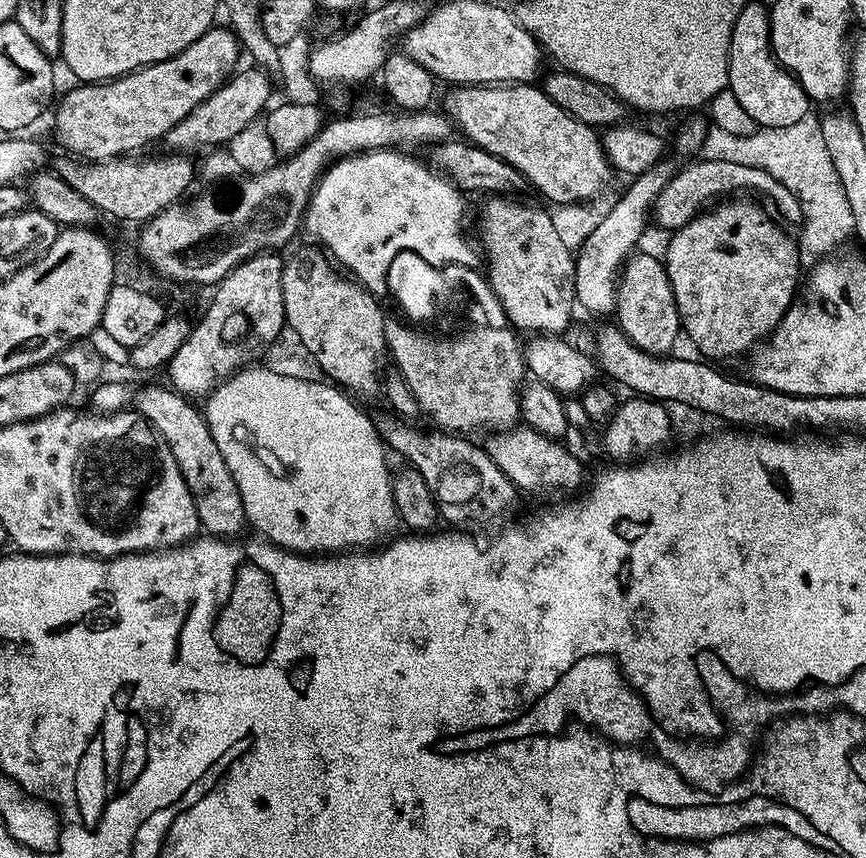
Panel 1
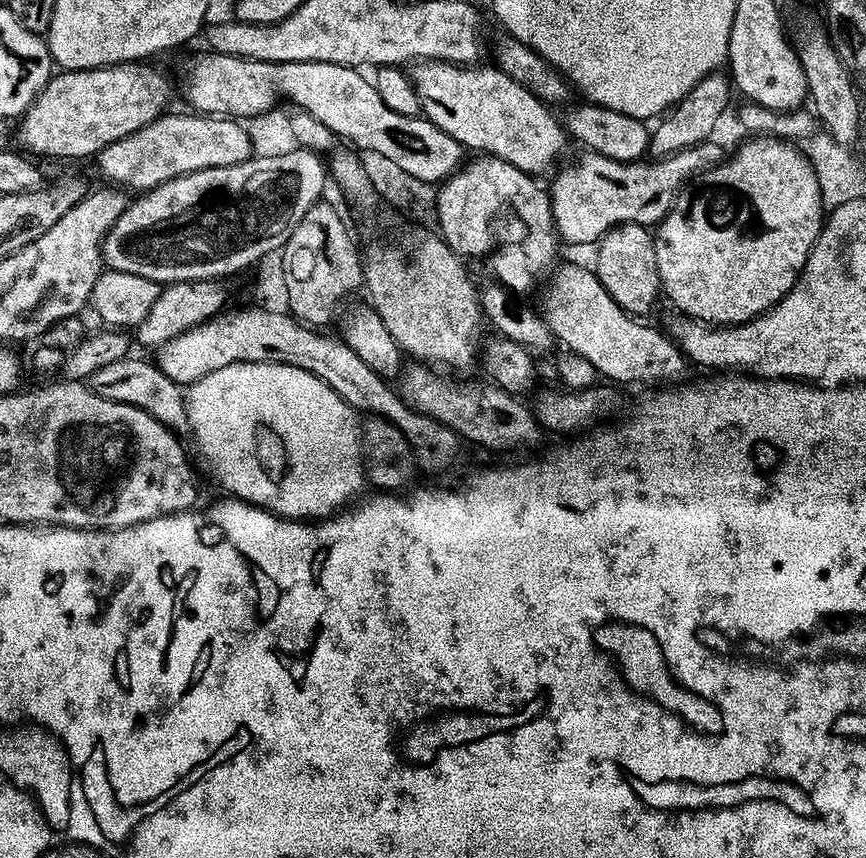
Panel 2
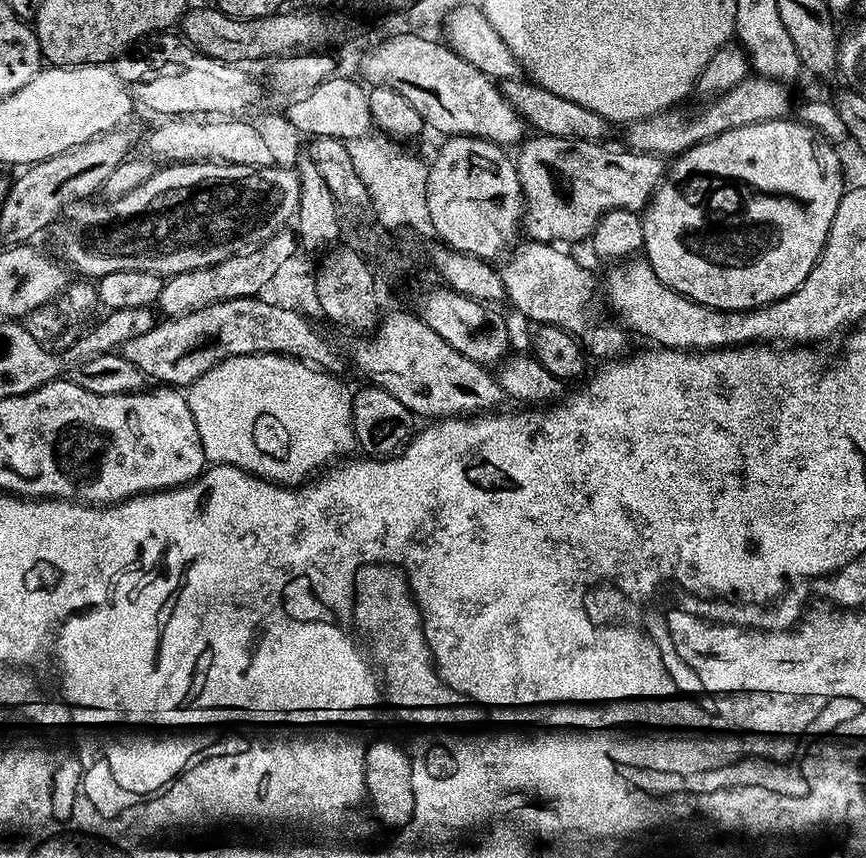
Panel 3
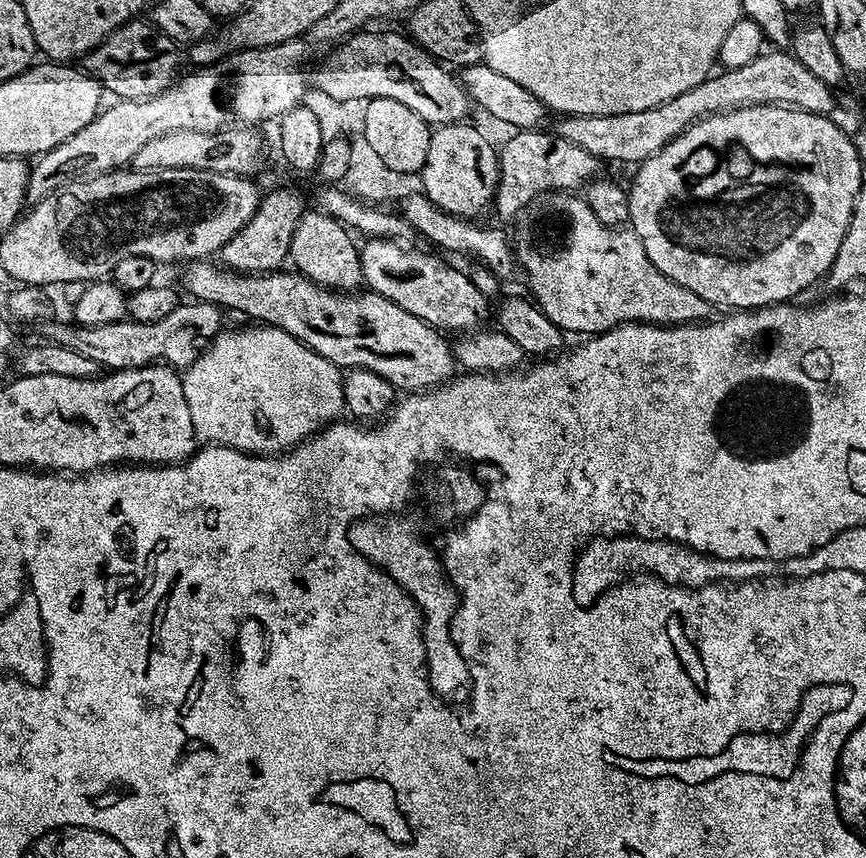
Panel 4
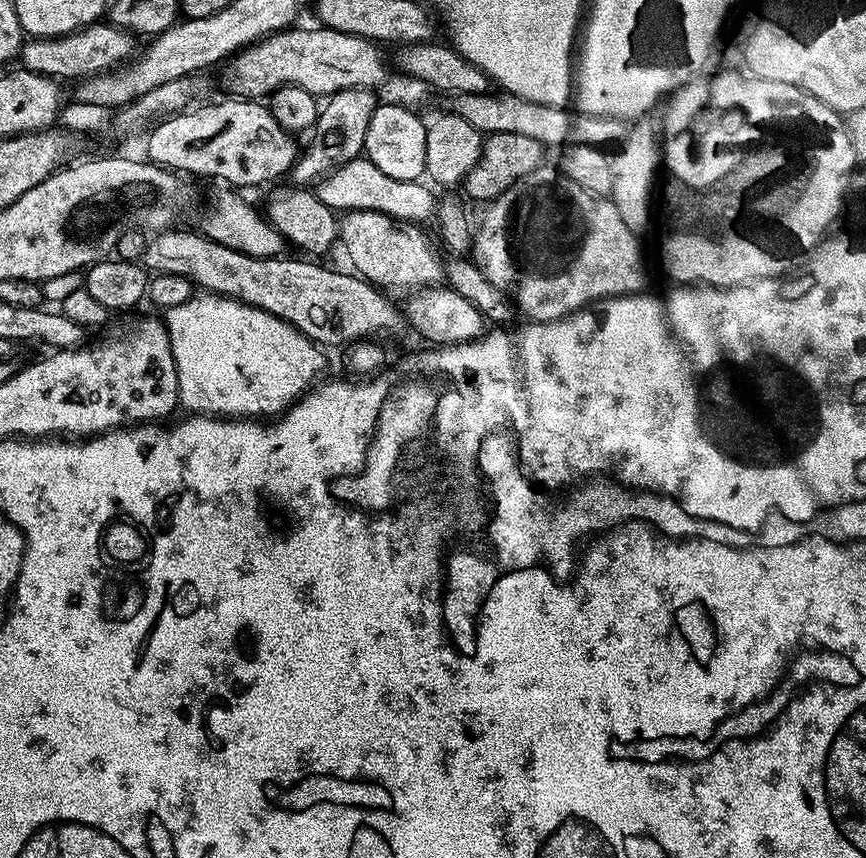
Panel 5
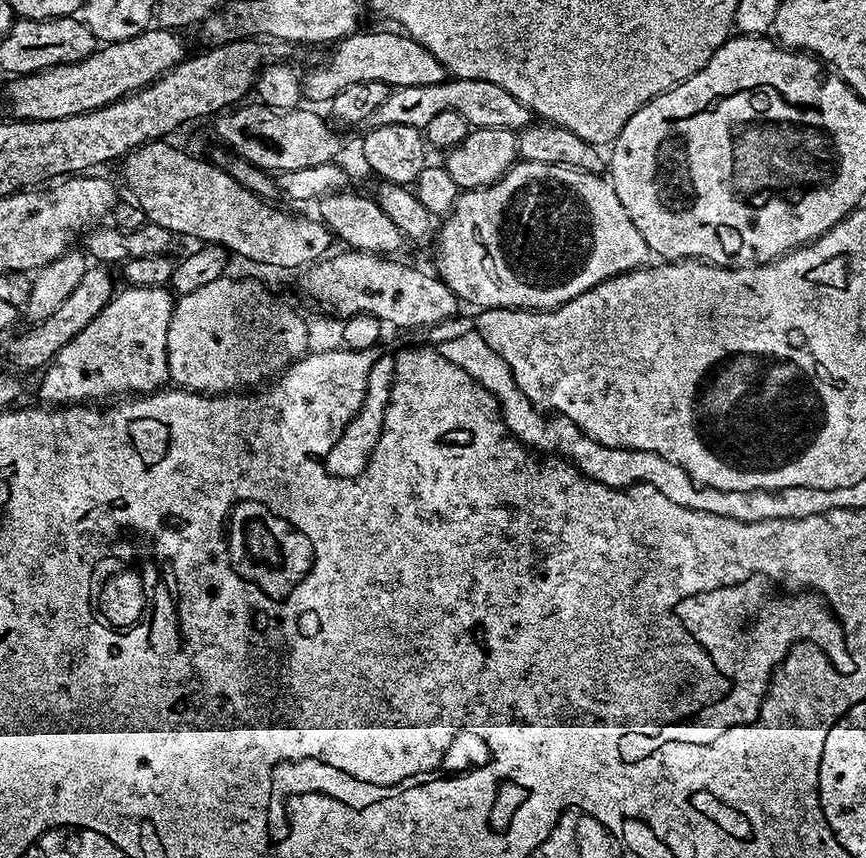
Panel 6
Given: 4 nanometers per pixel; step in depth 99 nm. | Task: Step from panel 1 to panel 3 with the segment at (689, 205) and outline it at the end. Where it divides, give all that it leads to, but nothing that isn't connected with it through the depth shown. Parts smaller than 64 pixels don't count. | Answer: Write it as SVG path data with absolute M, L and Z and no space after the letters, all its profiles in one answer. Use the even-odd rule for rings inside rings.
M539 134L529 135L519 145L520 153L515 153L514 163L520 193L524 195L526 219L522 228L528 240L572 246L568 244L587 241L591 237L604 212L619 208L640 212L647 208L664 178L665 157L623 147L607 148L606 145L594 140L571 140Z

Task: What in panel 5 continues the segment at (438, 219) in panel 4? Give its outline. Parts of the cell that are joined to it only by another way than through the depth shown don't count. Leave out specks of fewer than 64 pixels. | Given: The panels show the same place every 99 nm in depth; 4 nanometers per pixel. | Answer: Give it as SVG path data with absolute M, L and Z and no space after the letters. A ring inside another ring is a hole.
M366 158L346 162L320 180L314 188L322 203L337 213L374 210L392 216L395 220L406 220L409 224L417 226L426 225L427 220L431 221L436 215L438 200L436 196L432 197L431 190L433 191L424 182L390 178L390 174L382 174L382 170L378 170L378 166L374 166L374 162Z

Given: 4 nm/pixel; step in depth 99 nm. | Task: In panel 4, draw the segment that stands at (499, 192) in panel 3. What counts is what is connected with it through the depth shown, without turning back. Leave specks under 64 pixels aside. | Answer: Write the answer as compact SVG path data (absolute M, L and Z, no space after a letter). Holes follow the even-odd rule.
M469 122L439 125L430 138L430 150L426 150L426 162L418 175L422 181L423 195L434 202L442 210L455 216L476 218L484 207L491 205L494 200L494 185L498 171L498 152L492 144Z

